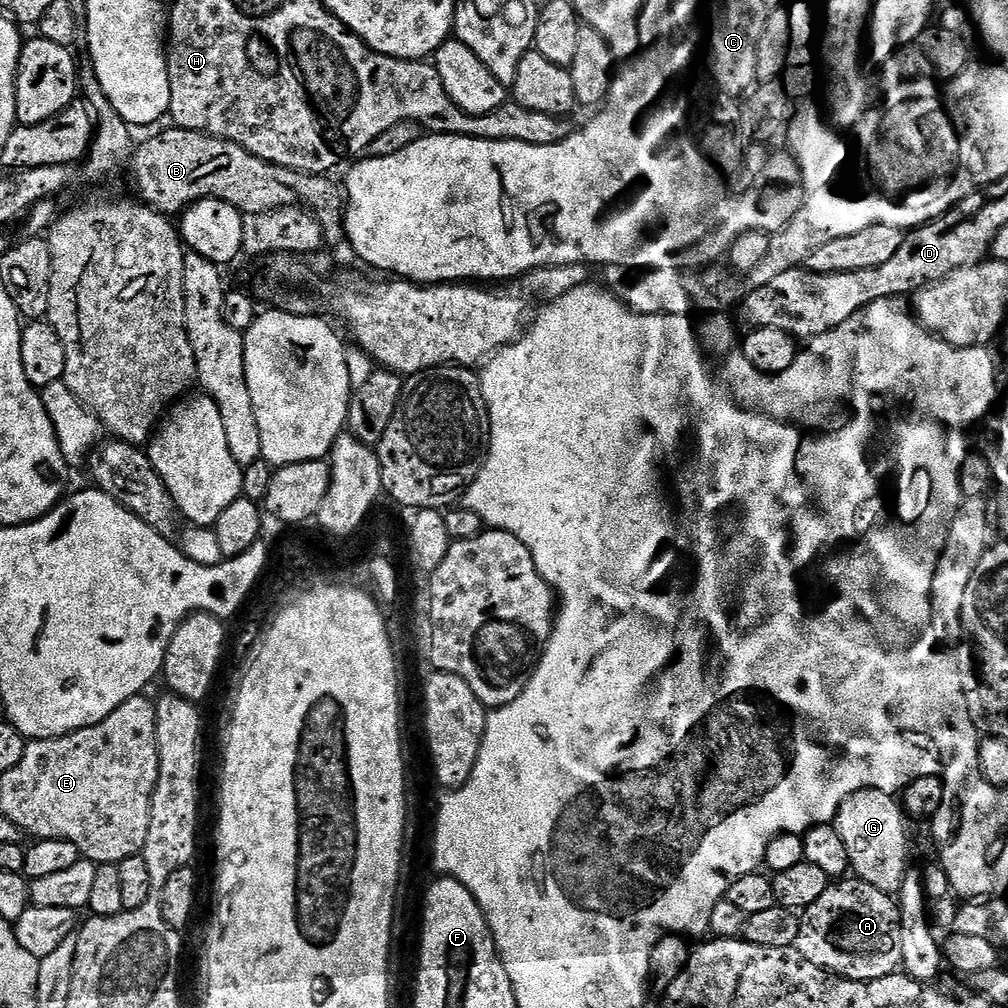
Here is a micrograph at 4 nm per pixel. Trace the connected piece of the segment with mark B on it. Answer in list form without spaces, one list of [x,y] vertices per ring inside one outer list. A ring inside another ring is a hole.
[[[168,126],[165,132],[152,136],[135,145],[134,155],[130,161],[132,176],[136,179],[136,188],[140,191],[139,199],[149,208],[165,214],[183,213],[189,204],[195,204],[198,200],[221,200],[230,202],[245,216],[260,214],[262,212],[276,211],[279,208],[303,206],[310,210],[317,223],[321,225],[325,233],[330,234],[344,223],[344,209],[346,196],[341,185],[336,184],[327,175],[312,175],[310,173],[295,172],[282,166],[263,161],[262,158],[250,154],[249,150],[232,141],[220,140],[218,137],[209,136],[206,132],[191,132],[175,126]]]

